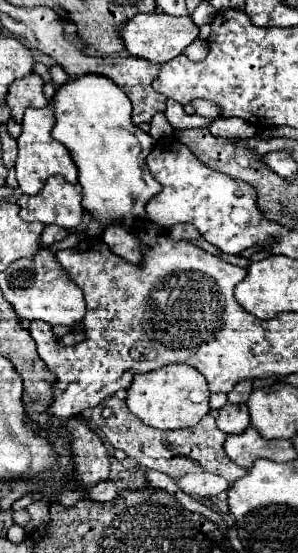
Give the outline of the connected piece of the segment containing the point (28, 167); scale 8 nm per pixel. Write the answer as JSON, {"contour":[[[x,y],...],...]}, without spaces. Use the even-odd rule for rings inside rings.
{"contour":[[[47,106],[47,108],[27,108],[25,110],[25,116],[23,116],[23,130],[21,130],[21,136],[17,138],[17,144],[19,144],[19,154],[17,154],[17,182],[19,182],[19,188],[23,194],[37,194],[45,180],[49,176],[63,176],[67,182],[75,184],[77,182],[77,168],[67,152],[67,148],[53,140],[51,136],[51,130],[53,130],[53,124],[55,124],[55,116],[53,116],[53,108]]]}

